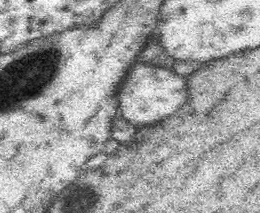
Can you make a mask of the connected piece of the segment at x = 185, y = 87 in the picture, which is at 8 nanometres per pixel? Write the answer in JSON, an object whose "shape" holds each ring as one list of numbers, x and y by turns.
{"shape":[[138,62,129,72,128,78,121,84,117,93,120,98,121,117,140,125,149,125,164,121,173,116,177,110,189,104,189,76,181,76,173,72,172,67,157,65,155,63]]}

